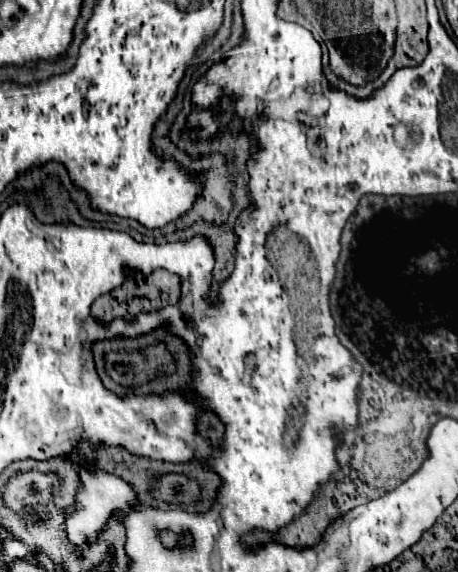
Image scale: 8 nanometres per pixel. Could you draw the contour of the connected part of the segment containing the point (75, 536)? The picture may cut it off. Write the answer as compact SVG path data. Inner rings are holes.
M81 471L81 481L83 481L83 489L77 495L79 497L79 511L71 513L67 517L67 533L69 533L71 543L75 543L75 545L81 545L85 539L95 539L97 531L103 529L107 517L119 509L127 511L129 505L133 505L133 497L135 497L127 483L123 483L121 479L117 479L109 473L103 473L103 471L97 471L97 473Z

